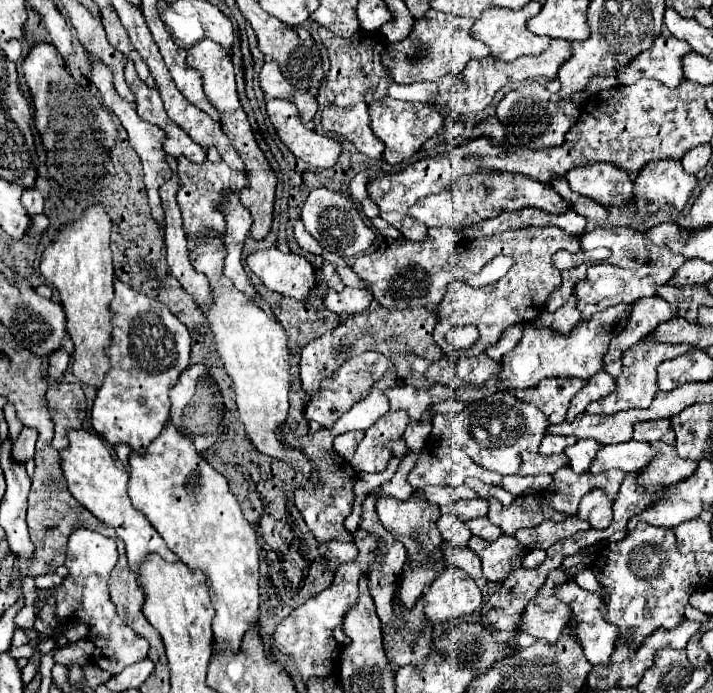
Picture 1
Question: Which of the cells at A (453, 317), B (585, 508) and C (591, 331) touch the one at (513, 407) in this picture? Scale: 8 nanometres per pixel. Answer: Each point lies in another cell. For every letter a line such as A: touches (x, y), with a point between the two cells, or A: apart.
A: apart
B: apart
C: touches (491, 395)

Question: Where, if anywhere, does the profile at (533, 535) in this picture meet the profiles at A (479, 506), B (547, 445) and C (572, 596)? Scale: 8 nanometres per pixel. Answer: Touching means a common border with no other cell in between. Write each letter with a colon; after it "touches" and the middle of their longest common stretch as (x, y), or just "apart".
A: apart
B: apart
C: apart

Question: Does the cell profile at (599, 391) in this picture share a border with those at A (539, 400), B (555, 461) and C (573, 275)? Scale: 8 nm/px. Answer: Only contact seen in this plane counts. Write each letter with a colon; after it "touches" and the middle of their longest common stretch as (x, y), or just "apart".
A: touches (573, 397)
B: apart
C: apart

